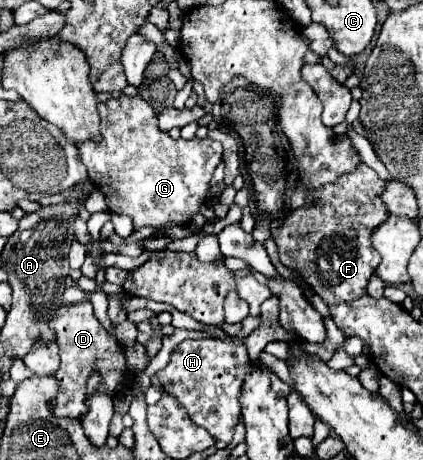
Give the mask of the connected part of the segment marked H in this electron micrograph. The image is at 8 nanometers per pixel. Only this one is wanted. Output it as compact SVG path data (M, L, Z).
M217 338L183 340L173 352L167 368L157 372L167 394L175 396L185 406L189 418L203 426L215 440L229 444L235 434L235 426L241 420L241 388L245 376L251 372L251 362L245 344L227 344Z

